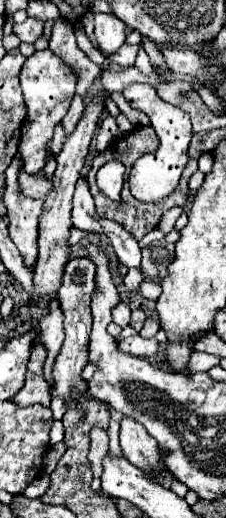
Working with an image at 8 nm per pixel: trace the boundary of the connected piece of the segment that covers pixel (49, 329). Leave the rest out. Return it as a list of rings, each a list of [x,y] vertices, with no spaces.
[[[57,299],[51,301],[49,305],[49,317],[45,317],[45,321],[41,321],[41,343],[45,345],[49,357],[45,361],[45,369],[43,369],[43,375],[45,379],[49,381],[49,385],[53,385],[53,377],[51,377],[51,367],[53,367],[53,361],[59,353],[59,347],[61,347],[61,341],[63,341],[63,317],[61,317],[61,309],[57,305]]]

